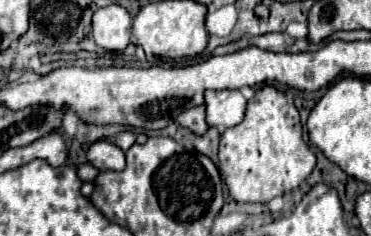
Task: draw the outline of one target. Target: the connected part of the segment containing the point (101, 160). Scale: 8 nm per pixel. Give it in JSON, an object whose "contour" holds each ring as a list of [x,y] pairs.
{"contour":[[[98,140],[90,146],[88,162],[98,170],[122,170],[126,166],[124,152],[108,140]]]}

